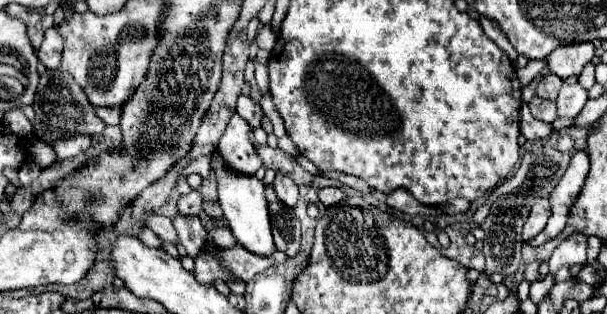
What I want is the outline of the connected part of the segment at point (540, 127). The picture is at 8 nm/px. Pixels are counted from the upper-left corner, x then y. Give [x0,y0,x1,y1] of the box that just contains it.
[521,102,555,140]

